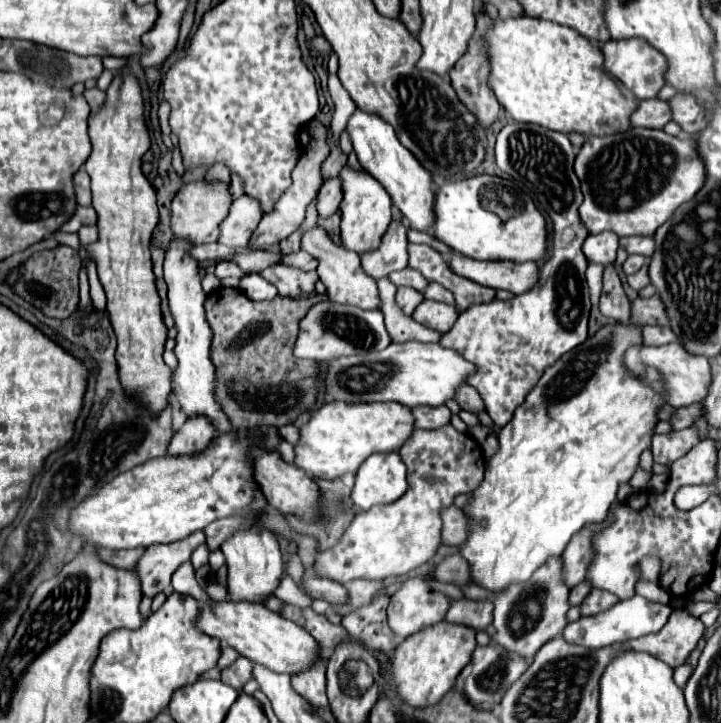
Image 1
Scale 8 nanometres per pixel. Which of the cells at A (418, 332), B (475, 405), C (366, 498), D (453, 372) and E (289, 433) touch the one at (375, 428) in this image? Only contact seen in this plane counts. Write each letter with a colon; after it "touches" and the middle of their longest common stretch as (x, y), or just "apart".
A: apart
B: apart
C: touches (373, 454)
D: touches (373, 402)
E: touches (299, 438)

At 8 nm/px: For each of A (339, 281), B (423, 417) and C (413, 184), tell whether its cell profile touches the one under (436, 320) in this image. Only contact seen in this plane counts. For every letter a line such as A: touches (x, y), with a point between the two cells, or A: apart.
A: apart
B: apart
C: apart

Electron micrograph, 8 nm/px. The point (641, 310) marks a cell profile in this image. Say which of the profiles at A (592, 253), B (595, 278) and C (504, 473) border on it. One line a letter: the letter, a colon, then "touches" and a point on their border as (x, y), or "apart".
A: apart
B: apart
C: touches (635, 322)

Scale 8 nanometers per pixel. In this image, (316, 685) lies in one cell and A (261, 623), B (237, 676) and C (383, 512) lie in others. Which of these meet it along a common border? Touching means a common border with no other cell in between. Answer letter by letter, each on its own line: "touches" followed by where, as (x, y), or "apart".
A: touches (307, 670)
B: apart
C: apart

